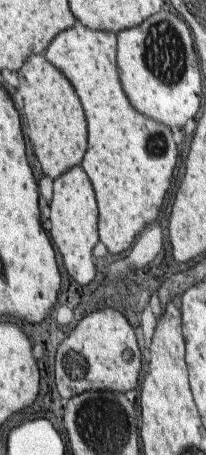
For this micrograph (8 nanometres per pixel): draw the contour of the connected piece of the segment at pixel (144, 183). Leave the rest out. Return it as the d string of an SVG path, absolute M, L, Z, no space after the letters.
M76 22L73 28L55 36L55 44L51 44L51 48L47 47L44 55L55 68L66 73L67 80L71 81L75 92L81 97L89 125L89 146L81 166L86 169L98 196L101 241L110 254L121 254L133 244L135 236L141 232L145 224L156 222L155 218L163 206L165 192L171 186L173 170L179 156L179 150L173 142L173 134L167 125L143 116L143 113L131 104L126 92L123 92L122 80L119 80L120 74L117 74L117 49L113 32L97 32Z

